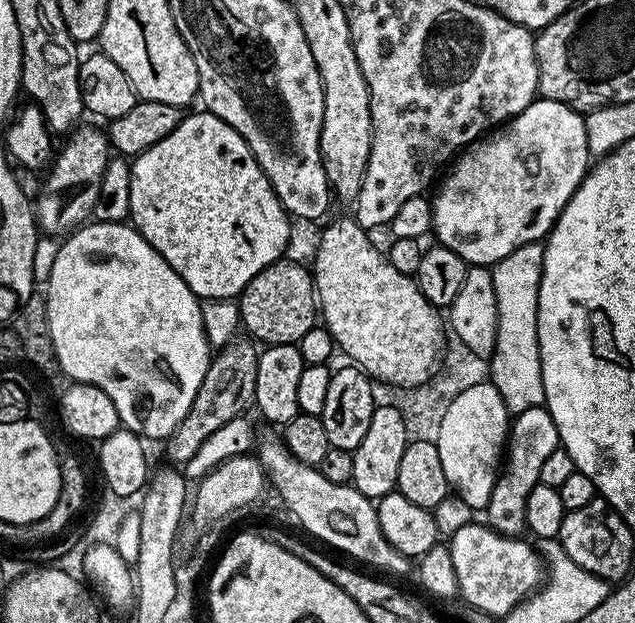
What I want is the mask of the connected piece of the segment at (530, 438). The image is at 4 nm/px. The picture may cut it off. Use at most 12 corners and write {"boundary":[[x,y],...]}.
{"boundary":[[544,405],[512,418],[489,528],[526,532],[527,499],[561,436]]}

